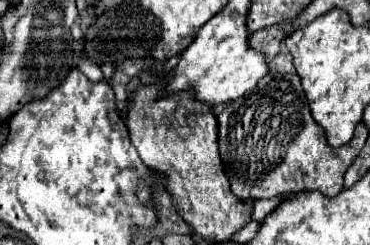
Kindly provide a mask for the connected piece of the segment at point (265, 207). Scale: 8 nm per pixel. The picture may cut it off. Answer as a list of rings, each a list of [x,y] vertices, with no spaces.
[[[293,193],[279,195],[271,199],[256,200],[253,204],[251,220],[263,220],[283,200],[283,197],[291,197],[291,195],[293,195]]]

